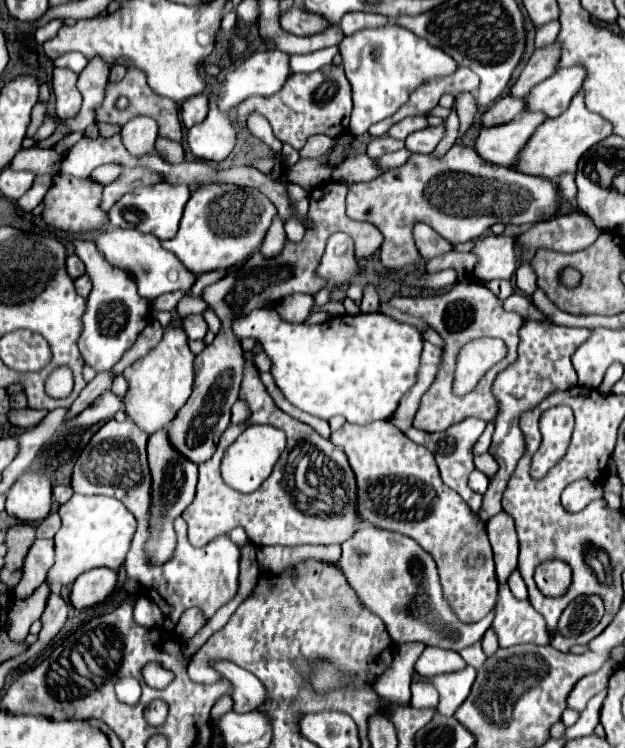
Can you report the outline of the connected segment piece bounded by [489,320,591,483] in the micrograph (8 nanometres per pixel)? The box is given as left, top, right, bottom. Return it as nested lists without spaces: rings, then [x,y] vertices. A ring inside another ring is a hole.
[[[525,320],[519,330],[521,342],[519,342],[519,356],[513,364],[509,364],[503,372],[497,374],[493,380],[491,392],[497,396],[499,404],[499,416],[495,418],[495,434],[493,444],[489,448],[491,456],[499,464],[501,480],[507,482],[515,470],[517,460],[525,452],[523,434],[517,426],[519,416],[543,402],[549,394],[557,390],[569,390],[577,386],[577,374],[571,364],[571,354],[591,336],[589,328],[569,328],[569,326],[557,326],[553,322],[537,322],[537,320]]]

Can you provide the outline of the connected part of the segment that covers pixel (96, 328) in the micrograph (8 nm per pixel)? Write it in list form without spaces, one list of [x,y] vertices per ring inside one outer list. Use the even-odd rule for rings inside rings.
[[[77,240],[75,248],[77,248],[77,256],[83,260],[87,268],[87,276],[93,282],[93,290],[87,298],[85,314],[81,316],[83,328],[77,346],[85,362],[93,366],[95,372],[103,372],[113,368],[121,360],[121,356],[135,344],[141,330],[147,326],[147,322],[150,322],[151,302],[139,296],[135,288],[135,280],[131,280],[131,276],[127,276],[127,272],[123,272],[121,268],[111,266],[101,256],[101,252],[93,242]],[[109,304],[123,304],[123,306],[109,306]]]

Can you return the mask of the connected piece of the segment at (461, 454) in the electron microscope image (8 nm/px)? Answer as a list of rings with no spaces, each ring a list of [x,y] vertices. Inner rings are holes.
[[[467,418],[467,420],[463,420],[463,422],[455,424],[455,426],[451,426],[449,430],[437,432],[437,434],[429,434],[429,432],[415,430],[415,428],[411,428],[411,430],[405,432],[413,442],[423,444],[425,448],[429,448],[429,450],[433,452],[433,456],[435,456],[435,460],[437,460],[437,464],[439,464],[443,482],[445,482],[449,488],[453,488],[453,490],[471,506],[473,512],[477,512],[479,508],[481,508],[482,495],[473,492],[473,490],[467,486],[467,476],[469,476],[471,470],[475,468],[475,466],[473,466],[473,446],[475,446],[475,442],[479,440],[479,436],[483,434],[483,430],[485,430],[485,422],[483,422],[483,420],[479,420],[479,418]]]

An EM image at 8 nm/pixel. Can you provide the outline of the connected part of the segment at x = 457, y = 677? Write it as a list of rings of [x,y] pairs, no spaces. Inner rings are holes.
[[[467,666],[461,672],[453,672],[453,674],[441,674],[441,676],[433,676],[431,682],[435,684],[437,692],[439,692],[439,703],[437,711],[443,715],[451,717],[455,714],[455,710],[465,702],[465,698],[469,696],[469,690],[475,682],[475,668]]]

